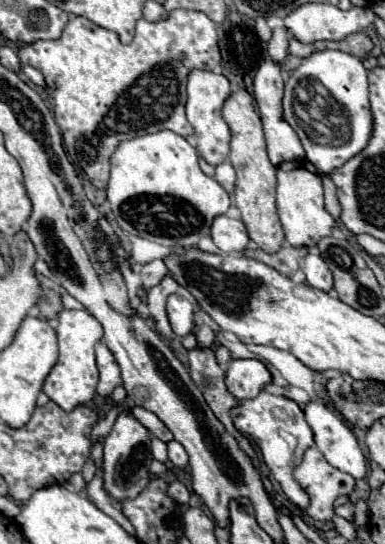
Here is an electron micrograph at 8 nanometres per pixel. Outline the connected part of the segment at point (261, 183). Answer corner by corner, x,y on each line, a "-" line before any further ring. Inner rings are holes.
245,87
235,89
223,109
221,115
225,123
231,129
231,153
229,161
237,171
237,183
235,183
235,205
241,211
243,223
249,231
249,237
263,249
263,251
277,251
285,243
285,233
279,221
277,205
275,205
275,187
277,187
277,169
271,165
265,149
265,139
263,139
263,125
261,117
255,109
255,99

